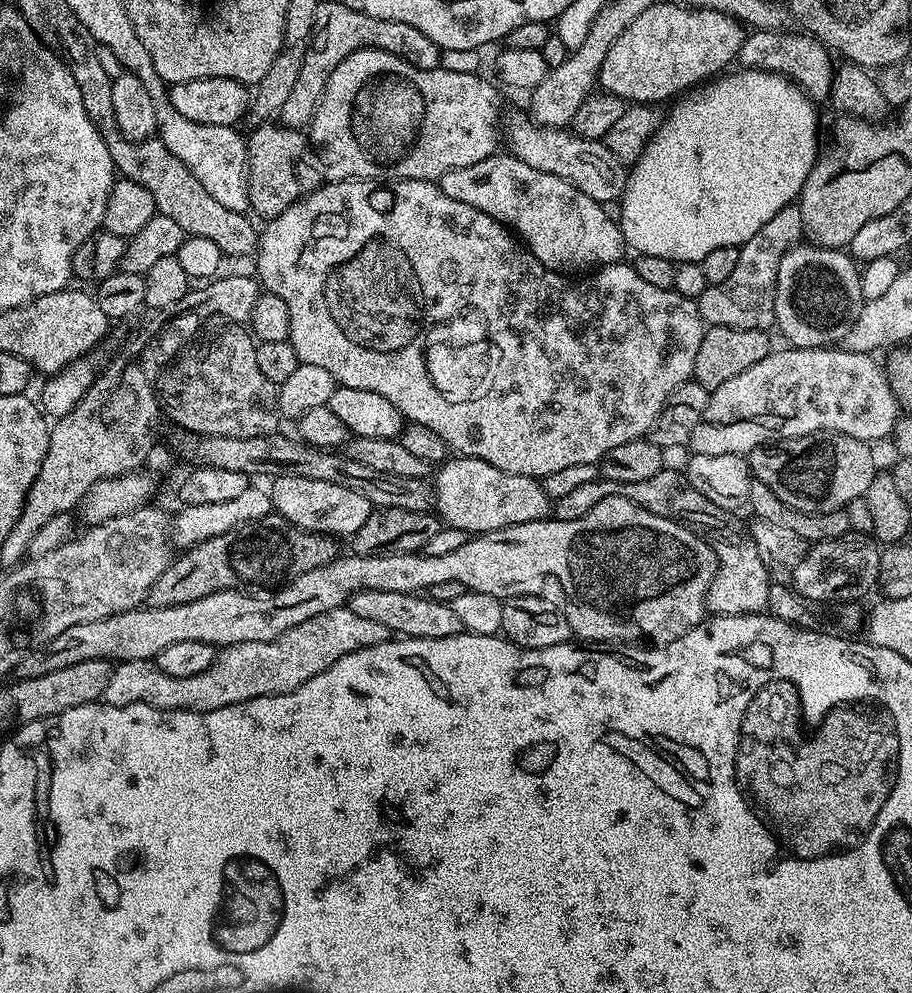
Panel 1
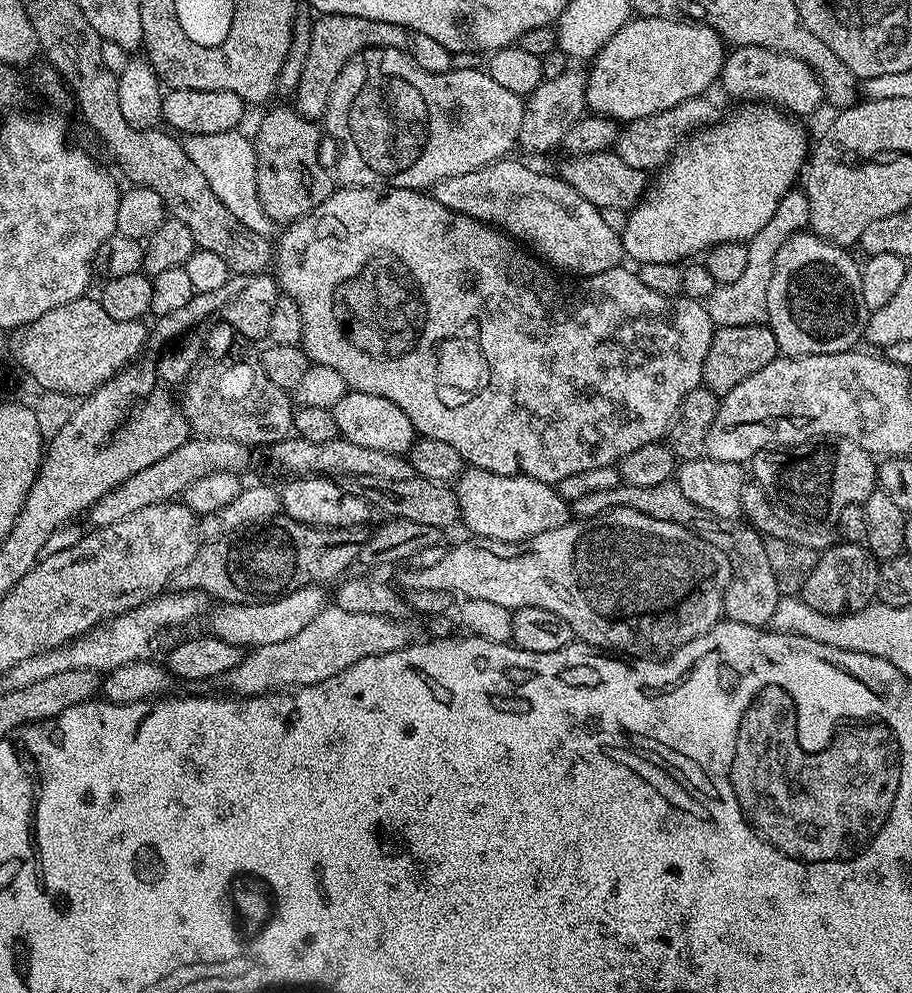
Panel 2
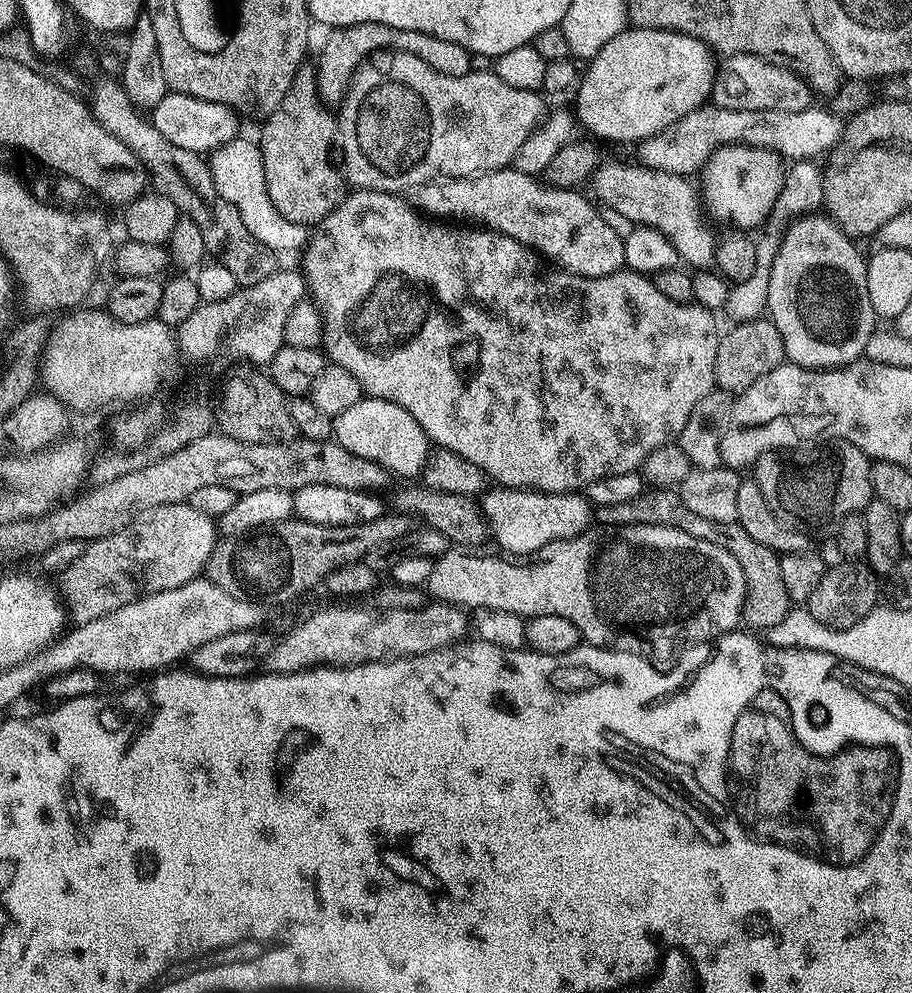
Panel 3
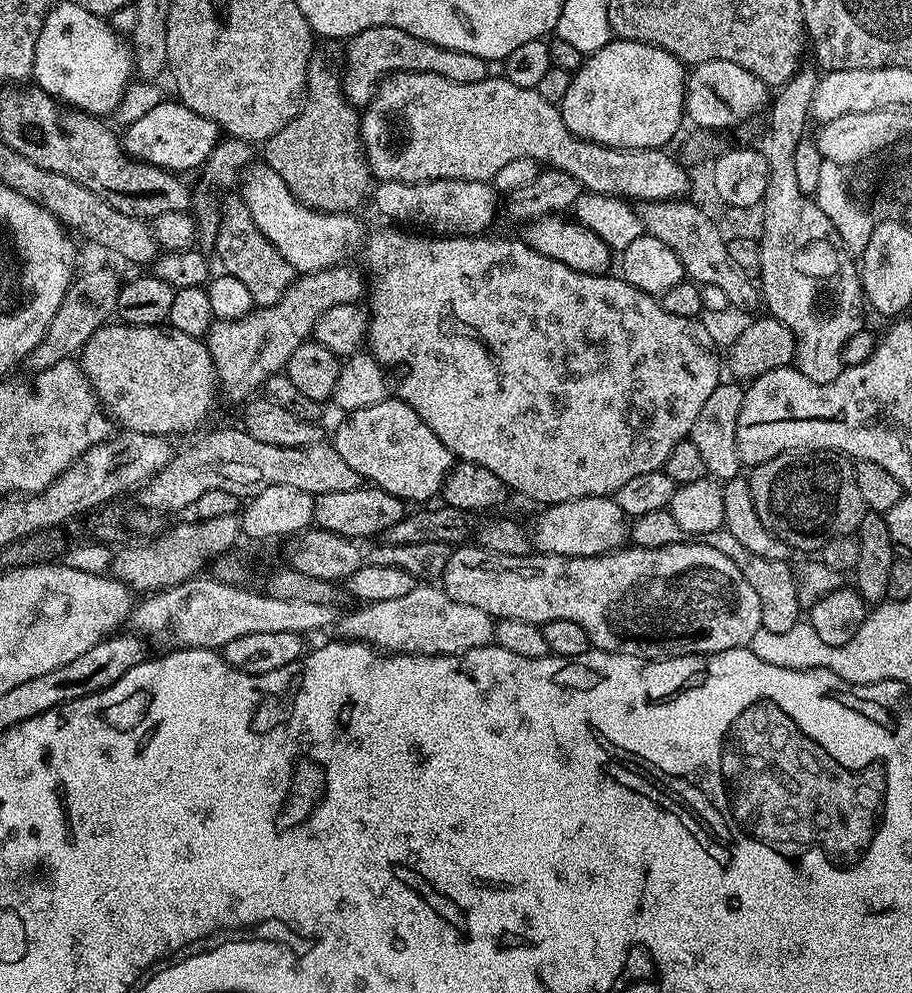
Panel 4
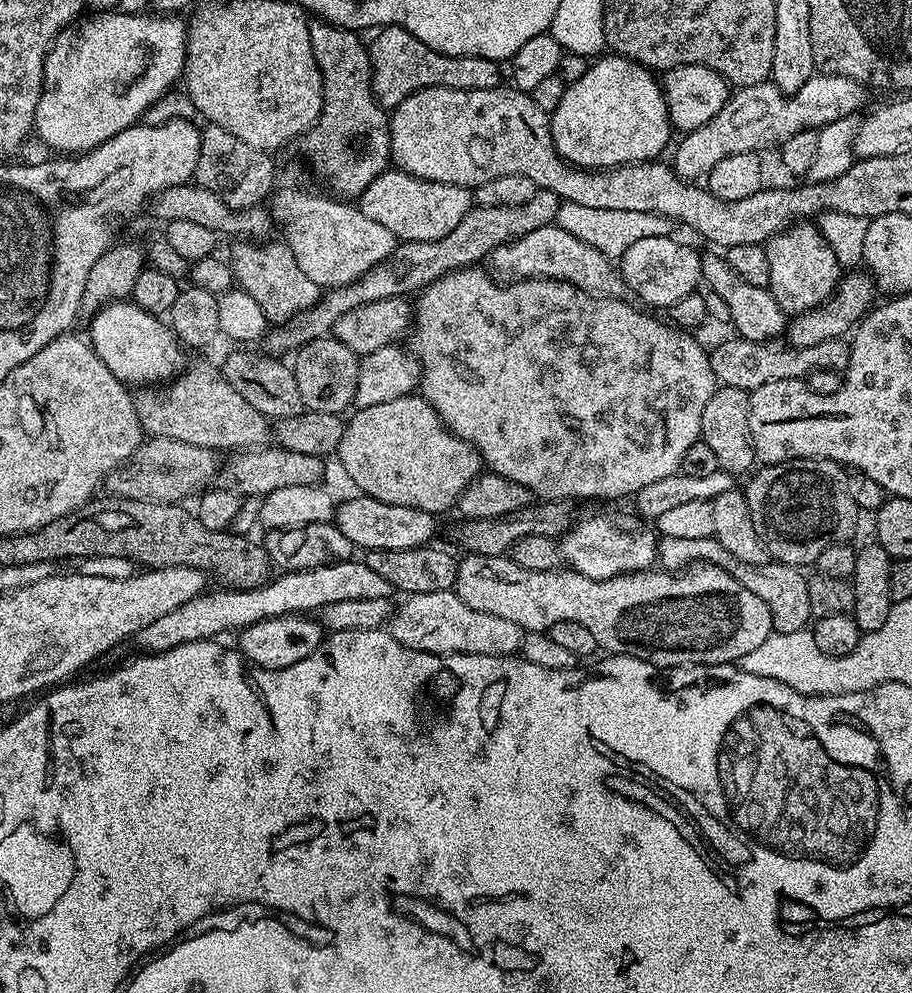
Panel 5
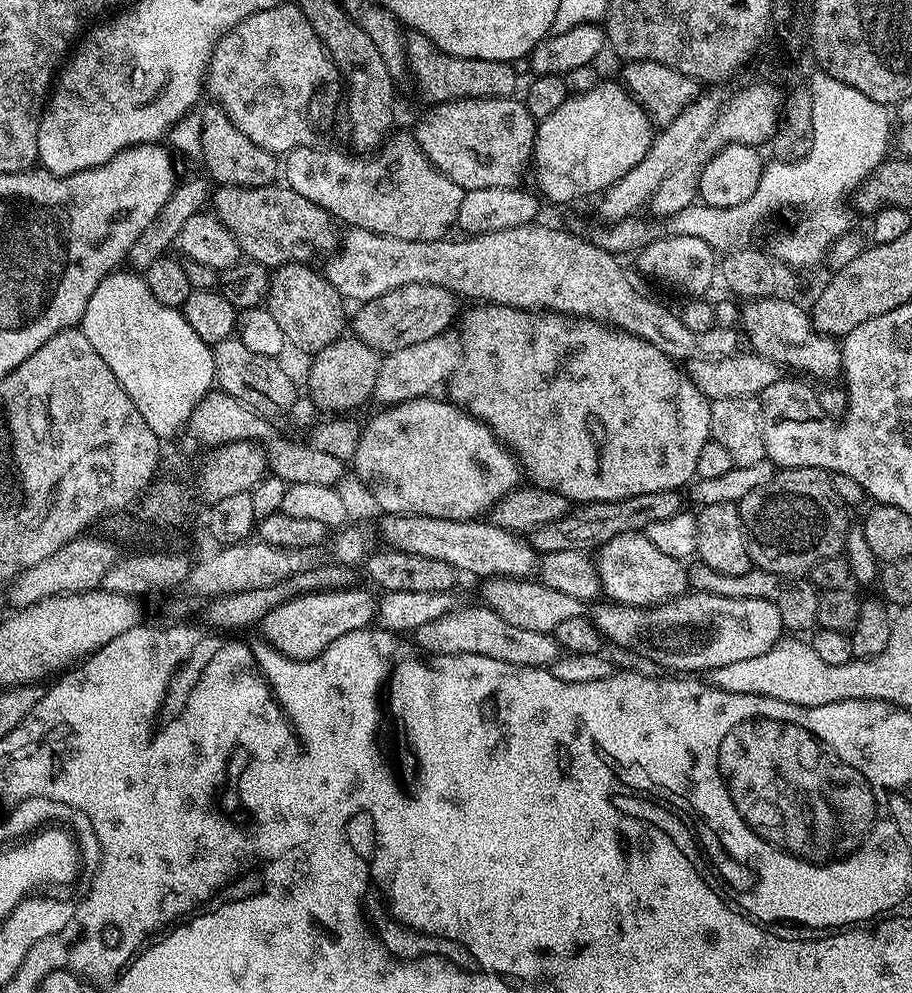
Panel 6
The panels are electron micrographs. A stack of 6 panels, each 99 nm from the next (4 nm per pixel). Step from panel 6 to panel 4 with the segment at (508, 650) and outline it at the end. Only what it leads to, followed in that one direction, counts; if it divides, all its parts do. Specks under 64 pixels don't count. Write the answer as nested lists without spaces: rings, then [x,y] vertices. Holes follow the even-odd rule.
[[[418,586],[402,598],[391,602],[365,603],[350,616],[341,615],[338,620],[339,635],[346,640],[359,640],[371,644],[385,654],[405,656],[458,656],[475,648],[493,643],[494,620],[478,606],[466,606],[466,602],[454,602],[443,587]]]

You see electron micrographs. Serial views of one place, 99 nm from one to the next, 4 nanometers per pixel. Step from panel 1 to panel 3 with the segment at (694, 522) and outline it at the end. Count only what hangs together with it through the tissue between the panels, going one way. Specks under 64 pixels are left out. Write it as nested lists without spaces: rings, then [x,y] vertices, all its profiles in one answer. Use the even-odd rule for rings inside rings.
[[[671,488],[645,490],[630,502],[618,502],[615,506],[596,508],[594,520],[597,525],[613,530],[622,530],[626,526],[670,526],[678,530],[686,530],[686,534],[694,534],[694,538],[714,542],[714,546],[722,546],[722,550],[734,554],[746,578],[743,623],[752,630],[767,630],[777,622],[782,622],[782,618],[786,618],[790,601],[786,594],[786,586],[782,583],[782,566],[777,552],[762,546],[762,542],[754,542],[754,538],[750,538],[750,534],[746,534],[746,530],[742,530],[740,524],[723,524],[698,518],[698,514],[686,510],[686,506],[680,501],[679,491]]]

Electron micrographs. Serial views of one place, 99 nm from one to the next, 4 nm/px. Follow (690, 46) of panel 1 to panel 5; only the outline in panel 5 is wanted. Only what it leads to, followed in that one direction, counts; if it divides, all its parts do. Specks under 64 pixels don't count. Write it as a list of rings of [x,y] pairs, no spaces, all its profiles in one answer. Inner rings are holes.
[[[615,54],[601,55],[595,62],[589,63],[586,74],[582,74],[578,82],[565,87],[562,102],[558,102],[558,106],[550,114],[552,141],[556,153],[568,164],[589,170],[617,168],[619,164],[643,164],[645,160],[656,160],[659,152],[667,146],[668,135],[673,135],[674,129],[668,121],[668,107],[664,101],[661,81],[652,76],[655,76],[653,69]]]

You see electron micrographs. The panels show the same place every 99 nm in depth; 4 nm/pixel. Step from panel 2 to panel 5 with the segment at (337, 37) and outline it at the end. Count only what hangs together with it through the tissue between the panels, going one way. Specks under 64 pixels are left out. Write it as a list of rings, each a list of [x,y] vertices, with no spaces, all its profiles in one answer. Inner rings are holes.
[[[382,28],[370,40],[368,53],[372,59],[372,92],[380,107],[397,108],[410,94],[423,88],[450,90],[494,90],[501,87],[497,61],[477,56],[451,56],[430,50],[426,42],[418,42],[414,34],[401,28]]]

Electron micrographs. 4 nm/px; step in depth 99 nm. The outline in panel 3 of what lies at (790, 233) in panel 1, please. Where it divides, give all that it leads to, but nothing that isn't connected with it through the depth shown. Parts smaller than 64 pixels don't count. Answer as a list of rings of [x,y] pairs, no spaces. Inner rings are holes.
[[[793,160],[785,167],[782,190],[772,207],[772,215],[766,221],[769,232],[764,237],[756,240],[756,253],[758,262],[754,274],[746,278],[746,282],[732,284],[728,290],[728,301],[723,311],[729,316],[729,321],[743,322],[746,320],[758,320],[765,315],[768,306],[768,287],[770,286],[770,270],[776,257],[776,251],[780,245],[781,229],[785,227],[789,218],[799,218],[812,214],[823,205],[824,202],[824,173],[819,163],[810,160]]]

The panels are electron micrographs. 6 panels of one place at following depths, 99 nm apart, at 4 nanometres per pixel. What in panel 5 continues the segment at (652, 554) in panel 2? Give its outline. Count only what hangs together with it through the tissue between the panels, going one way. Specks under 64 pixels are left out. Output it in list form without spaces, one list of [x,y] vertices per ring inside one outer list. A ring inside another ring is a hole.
[[[468,554],[463,559],[458,563],[454,591],[466,606],[474,606],[474,610],[494,614],[497,618],[506,618],[525,633],[547,632],[554,622],[579,622],[594,634],[597,649],[618,656],[633,656],[650,662],[655,668],[680,668],[683,664],[736,664],[743,656],[762,646],[762,642],[773,633],[766,602],[750,594],[742,582],[713,564],[697,564],[683,572],[649,570],[595,580],[586,578],[586,574],[573,572],[567,566],[526,570],[507,555]]]

